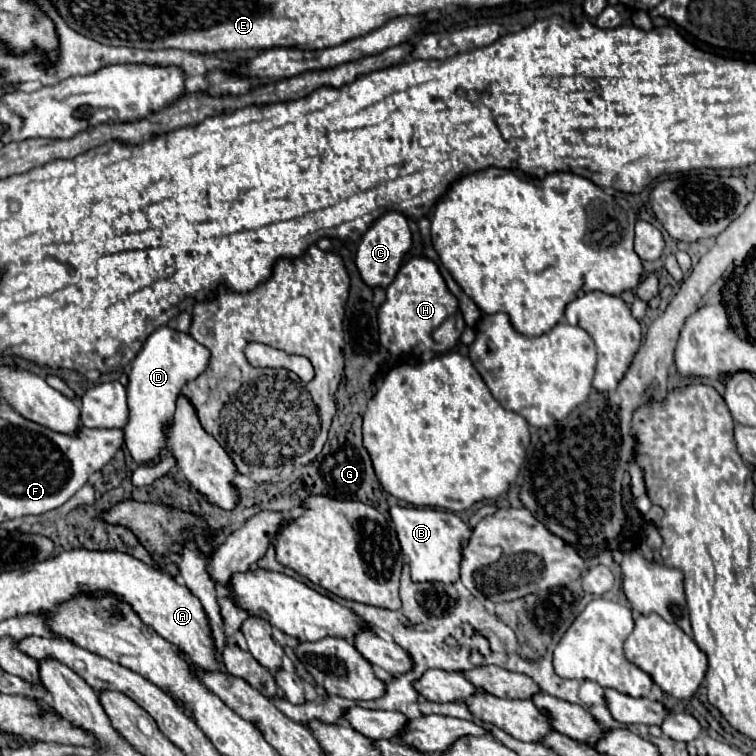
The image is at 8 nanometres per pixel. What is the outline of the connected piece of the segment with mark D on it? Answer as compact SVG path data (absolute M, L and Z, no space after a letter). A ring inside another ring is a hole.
M163 325L147 337L143 349L131 363L127 385L129 421L127 427L123 427L125 445L129 447L129 453L137 463L149 463L165 447L163 425L171 423L173 419L171 415L175 413L175 399L187 381L193 381L205 371L207 363L209 351L201 343L195 343L189 333Z

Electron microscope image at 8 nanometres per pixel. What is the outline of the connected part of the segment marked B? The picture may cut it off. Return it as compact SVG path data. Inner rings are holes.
M395 505L389 509L389 515L395 523L395 533L401 543L401 549L409 557L413 581L455 583L459 579L461 547L469 539L471 529L455 513L441 511L441 509L419 509L419 507Z

